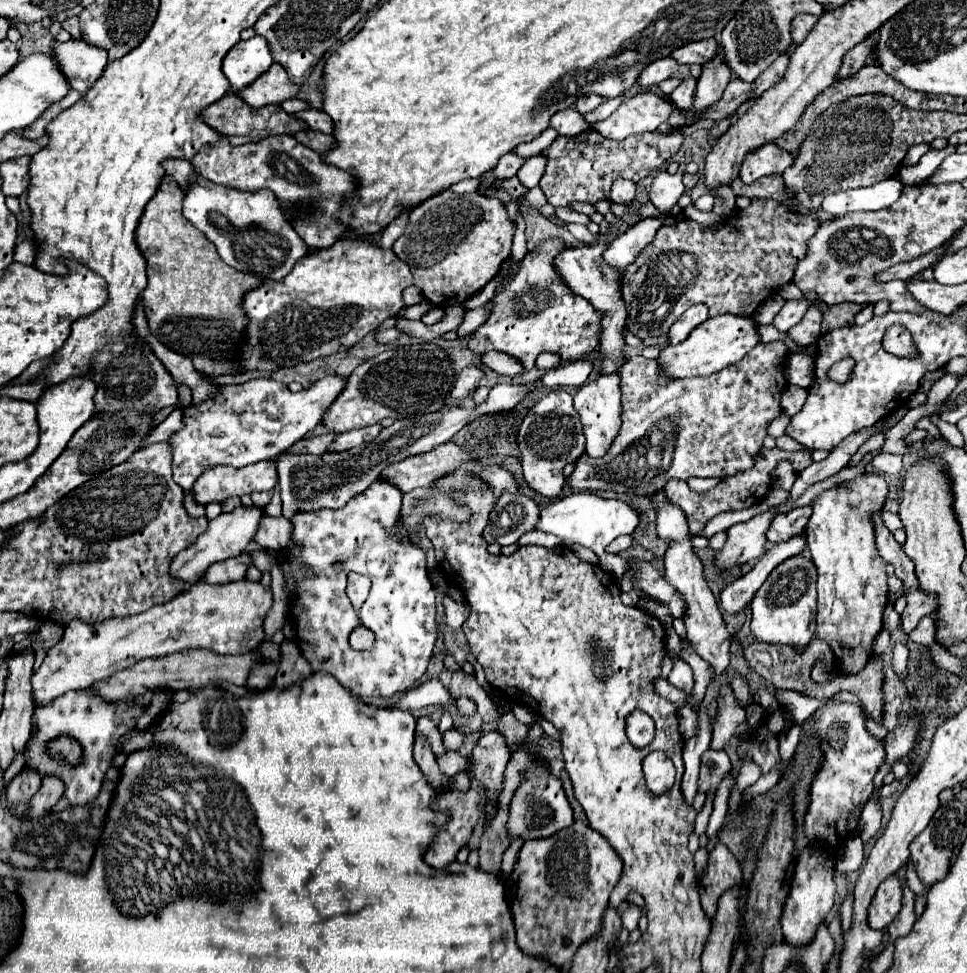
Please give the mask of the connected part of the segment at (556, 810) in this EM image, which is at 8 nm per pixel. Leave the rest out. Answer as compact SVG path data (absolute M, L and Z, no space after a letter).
M540 766L536 768L530 776L526 770L526 776L522 778L520 786L516 788L510 806L508 806L508 836L512 838L522 838L526 840L534 840L534 838L550 838L556 832L570 828L574 824L574 816L572 816L572 808L566 800L566 794L562 790L562 782L548 772L548 768Z

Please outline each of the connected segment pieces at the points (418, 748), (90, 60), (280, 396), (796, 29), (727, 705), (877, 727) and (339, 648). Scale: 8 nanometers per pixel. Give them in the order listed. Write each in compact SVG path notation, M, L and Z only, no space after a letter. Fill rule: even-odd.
M424 736L414 738L414 760L420 766L420 770L424 772L426 780L436 788L448 788L448 778L444 774L440 774L438 764L436 764L436 756L430 750L430 742Z
M84 40L54 42L52 56L58 62L66 82L82 94L100 78L108 64L106 52L98 46L90 46Z
M324 376L296 394L292 394L284 382L274 378L252 378L236 386L218 386L218 392L212 398L184 408L184 426L168 438L174 482L184 490L190 490L198 476L208 468L244 468L282 454L318 426L326 406L334 402L344 384L346 378L342 376Z
M812 14L794 16L794 20L792 20L792 38L794 38L794 42L796 44L804 42L804 38L808 36L808 32L814 28L816 22L818 22L818 18L812 16Z
M722 686L718 716L716 716L716 724L714 724L714 736L712 736L712 748L722 750L724 744L734 736L738 724L744 720L746 720L744 708L736 704L732 690L728 686Z
M871 718L866 719L865 726L871 735L873 735L881 741L885 739L888 733L888 731L881 724L877 723Z
M374 482L372 486L368 486L362 494L358 494L356 498L352 498L350 502L346 502L342 508L338 510L330 510L330 508L322 508L322 510L316 510L316 512L298 512L290 522L292 522L292 538L290 538L290 544L286 548L280 548L278 550L278 562L280 564L290 564L290 570L292 570L292 576L294 576L294 582L296 582L296 592L294 596L290 598L290 622L294 626L294 634L296 634L296 640L298 640L298 646L302 650L302 656L310 662L312 670L320 670L324 668L326 672L330 672L344 688L348 688L354 696L392 696L396 692L406 692L412 688L412 682L420 682L420 676L426 672L426 666L428 666L428 660L432 656L432 648L434 648L434 642L436 642L436 592L434 592L434 586L428 578L428 572L426 572L426 554L422 548L410 544L406 540L406 536L402 534L402 540L396 538L394 532L398 532L398 526L402 526L400 522L400 508L402 508L402 492L396 488L396 486L390 486L386 482ZM298 546L300 554L294 556L294 548ZM300 566L308 566L310 568L310 574L304 574L300 572ZM348 572L356 572L356 574L366 574L370 576L372 580L372 588L370 588L370 594L366 598L366 602L360 606L360 610L354 610L350 598L346 596L346 576ZM356 624L362 624L364 628L372 630L374 632L374 646L368 648L368 650L352 650L350 644L348 644L348 636L352 634L352 630L356 628Z

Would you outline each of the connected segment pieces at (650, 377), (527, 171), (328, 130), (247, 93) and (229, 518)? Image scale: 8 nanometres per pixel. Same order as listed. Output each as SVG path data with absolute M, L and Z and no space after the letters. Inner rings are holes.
M774 342L768 344L756 344L752 352L736 362L734 366L728 366L712 376L704 378L686 378L686 380L668 380L660 374L656 359L646 359L644 356L630 358L622 370L622 426L614 442L610 444L610 450L606 452L606 458L594 460L588 454L582 454L574 462L574 470L568 476L568 484L574 490L592 490L592 492L616 492L616 494L636 494L636 496L652 496L664 488L664 482L670 478L680 478L688 480L692 476L698 478L724 478L730 474L738 474L742 470L748 470L754 462L754 454L762 448L762 440L766 436L768 424L782 414L780 408L780 396L782 390L786 388L784 380L784 364L788 358L788 348L774 348ZM652 434L654 440L666 440L672 444L672 464L668 470L662 474L662 470L648 466L650 460L638 460L640 454L648 454L654 444L652 444Z
M538 154L538 156L526 160L526 164L522 166L522 170L518 172L518 178L528 188L534 188L534 186L538 186L540 178L544 174L544 168L546 168L546 156L544 154Z
M308 108L308 110L302 110L302 112L294 112L292 116L298 118L298 120L304 120L310 126L310 130L318 130L318 132L324 132L324 134L332 134L332 128L334 128L332 118L328 118L328 114L322 112L322 110Z
M272 64L268 72L258 76L252 84L238 90L236 96L240 96L248 106L268 106L268 104L280 104L282 100L294 98L298 92L298 86L288 80L286 70L282 66Z
M238 506L228 514L222 512L218 518L208 522L208 530L204 534L200 534L192 546L188 546L186 550L176 554L176 558L170 564L170 576L176 580L182 580L188 586L194 582L200 582L212 564L228 560L228 558L244 552L244 548L248 546L248 542L254 538L256 530L258 530L260 518L262 518L262 510L256 506L252 506L252 508Z

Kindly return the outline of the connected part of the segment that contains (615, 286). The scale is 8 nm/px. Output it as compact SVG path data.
M600 240L600 242L590 244L590 246L568 248L556 258L558 274L562 276L566 286L570 286L570 290L574 290L576 294L580 294L582 298L592 302L594 308L604 312L602 338L600 338L600 346L602 346L602 352L604 352L604 360L602 360L602 366L600 366L602 372L620 370L620 366L624 364L624 360L622 360L622 356L624 356L622 354L622 346L624 346L622 328L626 326L626 306L622 302L622 292L620 292L620 282L618 282L620 274L616 272L616 268L606 264L604 258L602 258L608 244L610 244L610 240Z

